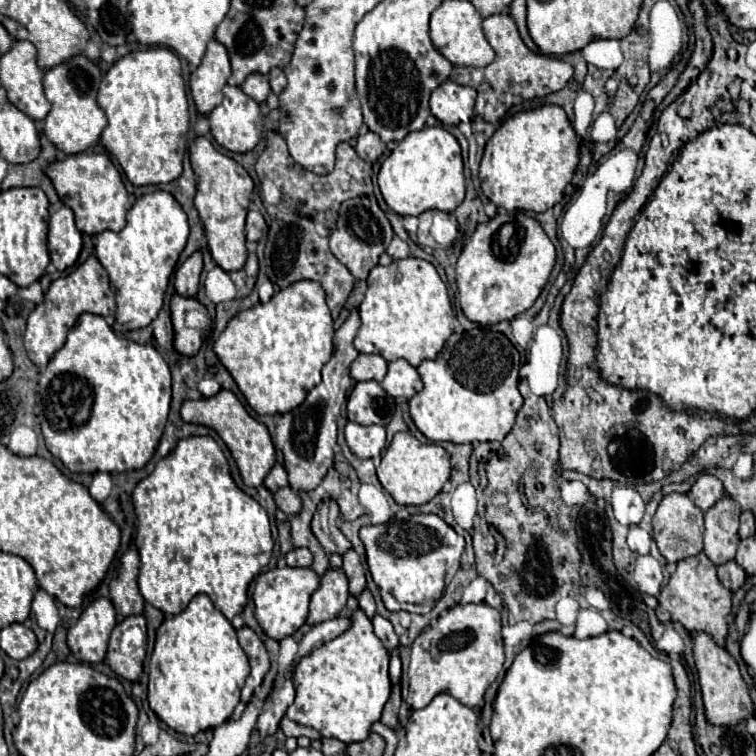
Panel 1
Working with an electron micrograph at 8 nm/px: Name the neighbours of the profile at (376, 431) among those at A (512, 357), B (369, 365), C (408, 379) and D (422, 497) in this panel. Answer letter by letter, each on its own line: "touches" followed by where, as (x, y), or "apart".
A: apart
B: apart
C: apart
D: touches (383, 451)

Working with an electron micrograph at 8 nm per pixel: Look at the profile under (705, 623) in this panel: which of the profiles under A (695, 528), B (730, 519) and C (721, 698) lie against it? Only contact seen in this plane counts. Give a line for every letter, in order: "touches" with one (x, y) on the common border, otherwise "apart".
A: touches (686, 557)
B: touches (709, 558)
C: touches (711, 635)

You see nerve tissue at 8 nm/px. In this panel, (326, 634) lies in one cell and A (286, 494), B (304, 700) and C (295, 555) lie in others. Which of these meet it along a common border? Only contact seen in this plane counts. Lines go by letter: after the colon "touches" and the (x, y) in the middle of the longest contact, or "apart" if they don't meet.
A: apart
B: touches (329, 640)
C: apart

